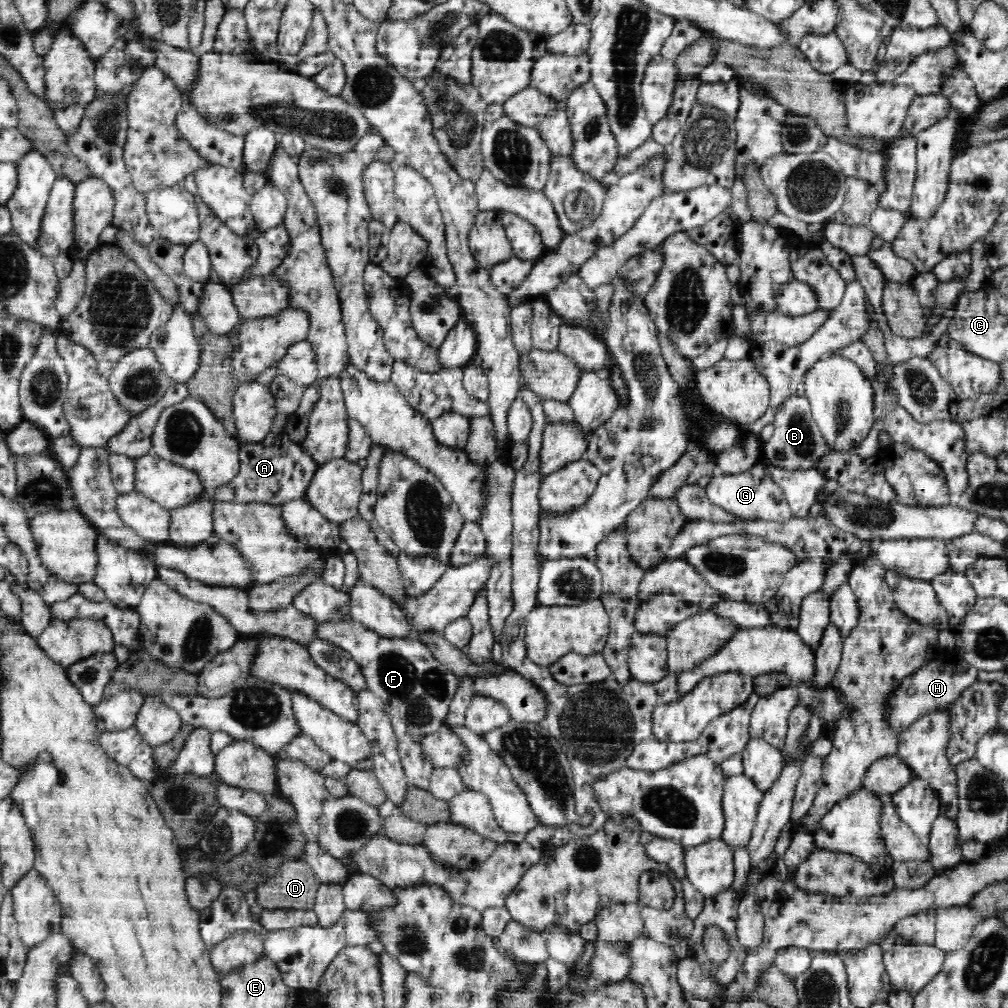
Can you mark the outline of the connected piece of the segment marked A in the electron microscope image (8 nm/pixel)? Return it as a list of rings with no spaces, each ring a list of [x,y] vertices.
[[[284,432],[277,436],[269,433],[262,443],[240,446],[238,474],[230,482],[215,488],[212,494],[216,501],[281,506],[305,496],[308,483],[318,467],[319,464]]]

